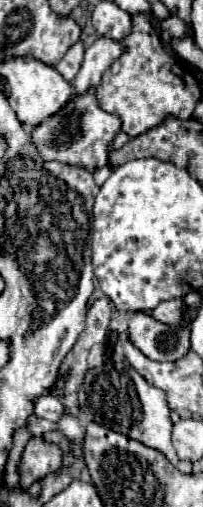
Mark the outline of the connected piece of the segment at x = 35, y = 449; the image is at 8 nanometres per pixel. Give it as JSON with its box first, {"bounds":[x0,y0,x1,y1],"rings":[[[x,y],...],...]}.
{"bounds":[19,436,63,490],"rings":[[[31,436],[21,460],[19,460],[19,486],[27,490],[35,480],[43,478],[43,474],[51,474],[51,470],[59,470],[63,462],[63,450],[45,440],[43,436]]]}

